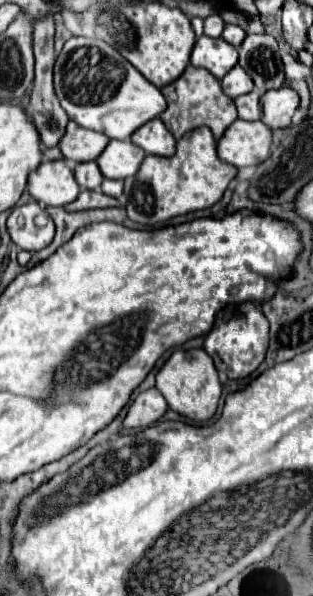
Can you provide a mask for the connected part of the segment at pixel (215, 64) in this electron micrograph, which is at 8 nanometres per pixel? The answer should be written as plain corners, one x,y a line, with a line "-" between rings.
200,36
192,50
190,62
196,68
208,70
220,80
224,78
226,72
230,72
238,64
238,50
228,42
224,42
222,38

